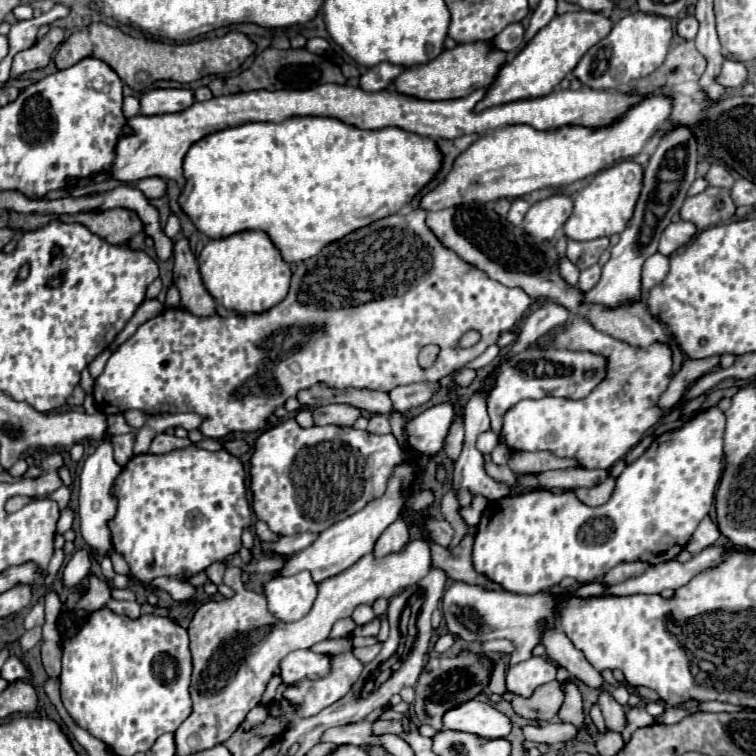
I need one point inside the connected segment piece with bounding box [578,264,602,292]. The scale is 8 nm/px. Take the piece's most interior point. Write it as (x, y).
(588, 278)

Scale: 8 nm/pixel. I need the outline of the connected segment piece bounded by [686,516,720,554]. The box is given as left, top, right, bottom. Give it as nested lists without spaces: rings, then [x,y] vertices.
[[[706,516],[706,518],[698,524],[696,532],[692,534],[692,538],[690,538],[686,550],[688,550],[690,554],[698,554],[700,550],[712,546],[718,538],[720,538],[720,530],[718,530],[718,526],[710,520],[710,516]]]

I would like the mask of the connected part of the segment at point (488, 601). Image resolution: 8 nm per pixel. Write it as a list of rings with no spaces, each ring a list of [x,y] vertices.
[[[452,582],[442,598],[442,612],[450,634],[468,642],[506,638],[514,644],[514,664],[530,658],[530,652],[540,640],[542,622],[554,622],[554,606],[556,594],[552,592],[538,592],[530,596],[508,590],[484,590],[482,586],[470,586],[466,582]]]

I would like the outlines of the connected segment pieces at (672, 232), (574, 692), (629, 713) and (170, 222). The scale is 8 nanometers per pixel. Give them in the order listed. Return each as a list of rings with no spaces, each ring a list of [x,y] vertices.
[[[684,220],[672,222],[672,224],[662,232],[658,252],[664,254],[664,256],[670,256],[670,254],[676,252],[680,246],[684,246],[694,234],[696,234],[696,226],[694,226],[692,222],[684,222]]]
[[[566,684],[566,700],[558,712],[558,718],[562,722],[568,722],[568,724],[574,724],[576,728],[584,728],[586,722],[584,722],[584,710],[582,710],[582,698],[580,698],[580,692],[574,684]]]
[[[634,706],[626,710],[626,726],[622,730],[622,738],[628,742],[628,738],[632,736],[632,732],[640,726],[652,726],[654,718],[644,710],[644,706]]]
[[[170,214],[163,230],[169,238],[176,238],[180,232],[180,220],[178,216],[176,216],[175,214]]]

